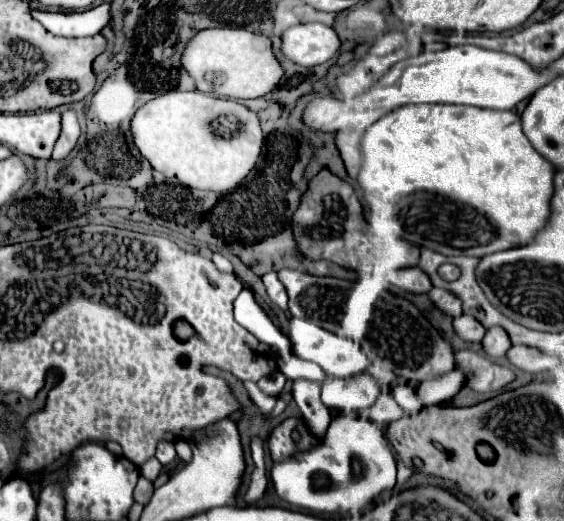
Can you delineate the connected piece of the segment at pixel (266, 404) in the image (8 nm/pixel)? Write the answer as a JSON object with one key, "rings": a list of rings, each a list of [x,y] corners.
{"rings":[[[246,381],[244,383],[244,387],[246,387],[246,391],[248,391],[248,395],[252,397],[252,401],[258,405],[258,409],[260,409],[260,413],[264,415],[264,417],[268,417],[272,411],[274,411],[274,405],[276,405],[276,397],[268,397],[268,395],[264,395],[252,381]]]}

